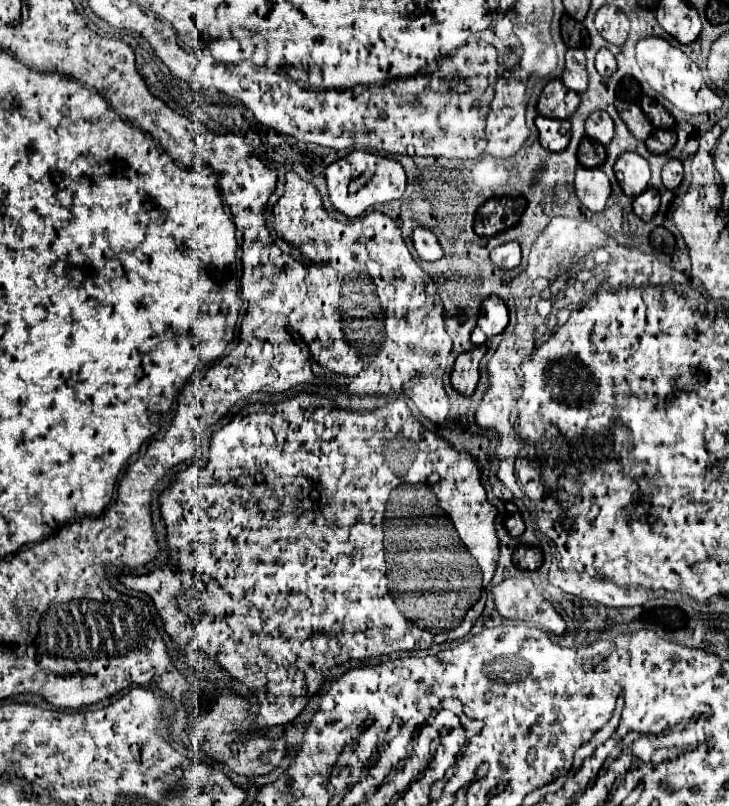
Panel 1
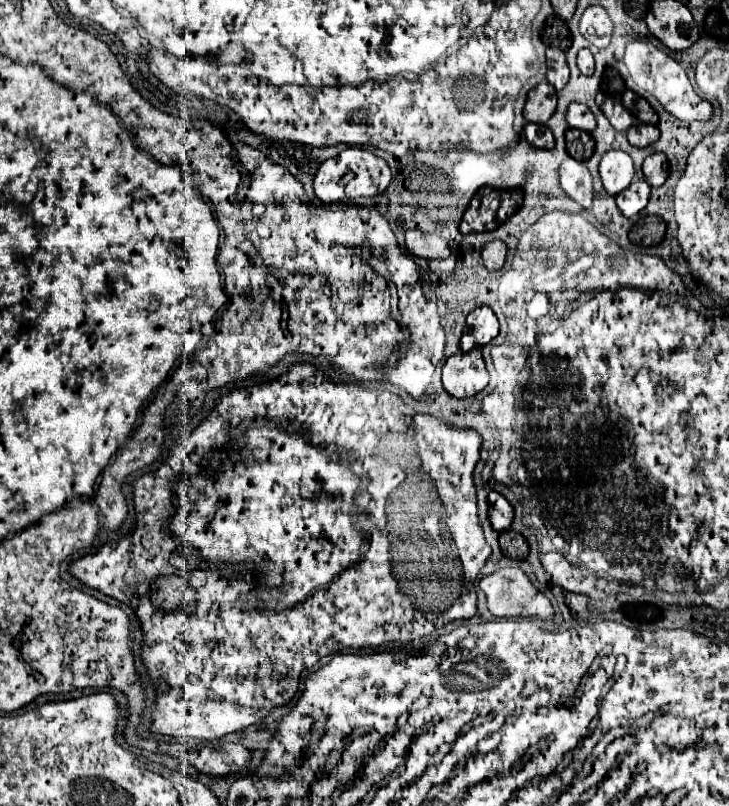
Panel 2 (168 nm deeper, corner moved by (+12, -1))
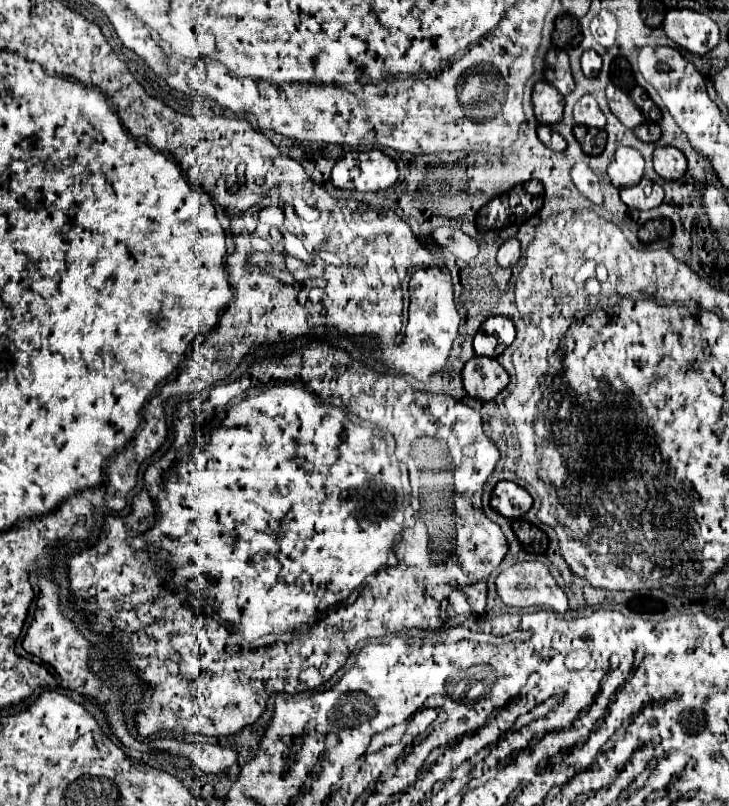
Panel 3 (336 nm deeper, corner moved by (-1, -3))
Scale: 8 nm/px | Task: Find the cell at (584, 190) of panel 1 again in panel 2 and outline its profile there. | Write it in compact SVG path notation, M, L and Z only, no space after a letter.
M568 157L560 165L560 185L568 197L580 203L584 209L592 207L594 189L592 189L592 175L582 161Z

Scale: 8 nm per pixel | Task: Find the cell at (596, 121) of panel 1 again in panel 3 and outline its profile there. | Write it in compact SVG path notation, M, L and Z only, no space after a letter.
M583 95L575 103L573 119L575 119L575 123L585 125L585 127L597 127L597 129L601 129L605 125L605 115L601 113L601 109L599 109L597 101L593 99L593 95Z

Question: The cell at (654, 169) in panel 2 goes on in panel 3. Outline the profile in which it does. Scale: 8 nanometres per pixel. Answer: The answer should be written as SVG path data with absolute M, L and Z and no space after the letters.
M663 145L657 147L653 153L653 167L665 181L675 181L685 175L687 159L679 149Z

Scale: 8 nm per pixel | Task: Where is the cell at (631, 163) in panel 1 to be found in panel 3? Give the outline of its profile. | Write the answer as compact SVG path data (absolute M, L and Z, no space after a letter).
M619 147L613 155L613 161L609 163L609 177L615 187L623 185L635 185L635 181L641 181L643 177L645 161L633 147Z

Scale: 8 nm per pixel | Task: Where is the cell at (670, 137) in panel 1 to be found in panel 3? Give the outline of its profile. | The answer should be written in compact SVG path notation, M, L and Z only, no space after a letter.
M643 121L643 125L637 125L635 131L637 139L645 141L645 143L657 143L659 137L661 137L661 129L657 123L649 123L649 121Z

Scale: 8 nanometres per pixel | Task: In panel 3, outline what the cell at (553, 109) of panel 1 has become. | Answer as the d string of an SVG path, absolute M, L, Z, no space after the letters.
M537 81L533 87L533 109L541 125L555 125L563 117L563 95L551 89L551 83Z

